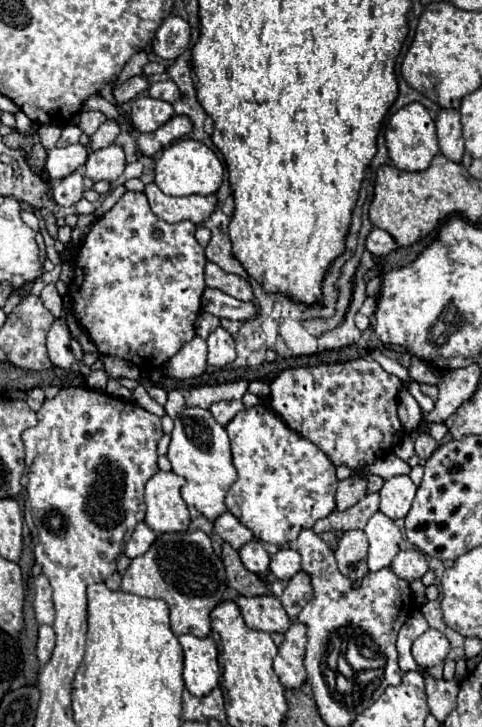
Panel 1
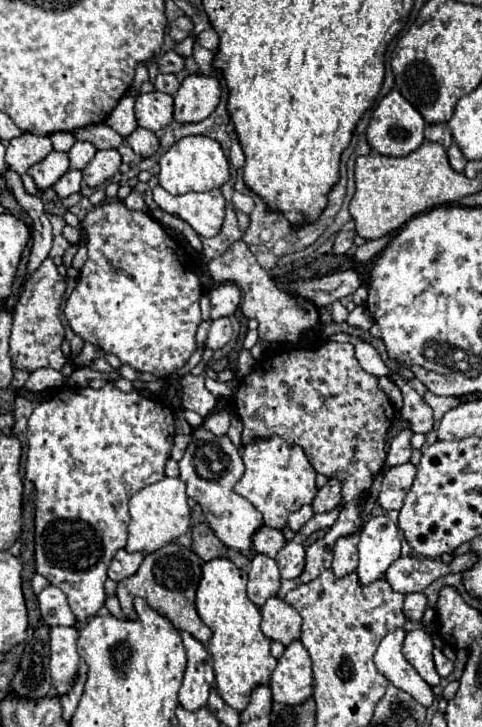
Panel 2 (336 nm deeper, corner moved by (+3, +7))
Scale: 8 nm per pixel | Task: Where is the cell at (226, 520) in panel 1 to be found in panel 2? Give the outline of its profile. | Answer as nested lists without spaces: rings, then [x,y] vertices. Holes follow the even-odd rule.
[[[262,527],[254,533],[252,537],[252,545],[256,553],[264,553],[268,557],[276,557],[276,553],[286,545],[286,539],[282,535],[282,531],[272,529],[272,527]]]

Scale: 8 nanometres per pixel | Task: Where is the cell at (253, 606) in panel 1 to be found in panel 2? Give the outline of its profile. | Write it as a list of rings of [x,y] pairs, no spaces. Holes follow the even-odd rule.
[[[270,597],[262,611],[262,631],[268,639],[288,647],[292,641],[300,639],[302,617],[280,597]]]

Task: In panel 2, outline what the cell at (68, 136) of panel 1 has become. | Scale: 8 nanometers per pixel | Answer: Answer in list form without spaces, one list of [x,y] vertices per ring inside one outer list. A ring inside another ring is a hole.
[[[22,133],[20,137],[10,139],[6,147],[6,163],[8,167],[16,169],[20,177],[24,177],[24,187],[28,189],[28,193],[38,195],[36,185],[32,185],[32,179],[26,175],[28,167],[34,163],[40,163],[50,151],[52,151],[50,137],[36,137],[32,133]]]

